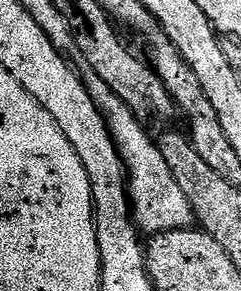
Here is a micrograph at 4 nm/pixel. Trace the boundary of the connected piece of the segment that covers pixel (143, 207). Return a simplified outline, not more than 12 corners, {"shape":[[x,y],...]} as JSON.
{"shape":[[81,72],[106,118],[143,236],[188,231],[194,210],[143,120]]}

